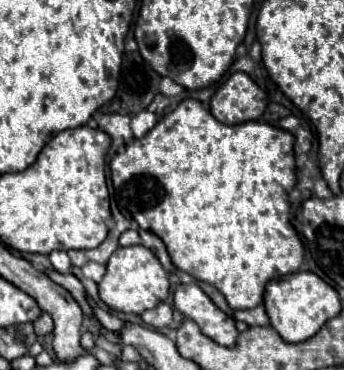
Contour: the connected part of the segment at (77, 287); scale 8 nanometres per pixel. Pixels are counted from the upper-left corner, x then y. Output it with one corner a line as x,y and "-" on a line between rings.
46,270
46,275
55,283
68,290
79,303
83,313
88,317
94,316
92,308
86,299
86,292
82,283
72,274
64,275
56,270

